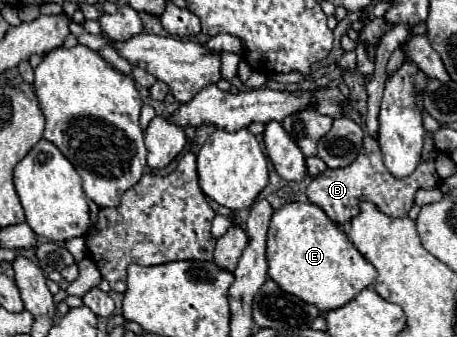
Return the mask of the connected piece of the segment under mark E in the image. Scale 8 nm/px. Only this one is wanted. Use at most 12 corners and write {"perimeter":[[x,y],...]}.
{"perimeter":[[312,202],[274,212],[268,276],[320,312],[376,268]]}

